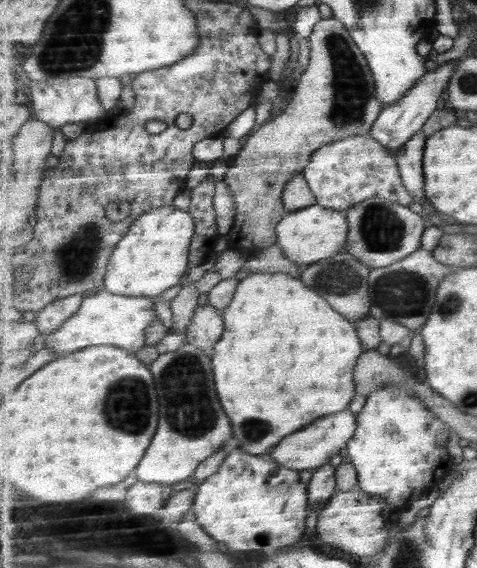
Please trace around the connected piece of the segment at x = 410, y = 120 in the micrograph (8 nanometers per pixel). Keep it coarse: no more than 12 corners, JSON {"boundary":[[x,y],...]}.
{"boundary":[[460,63],[418,81],[382,111],[371,135],[401,155],[449,91]]}

